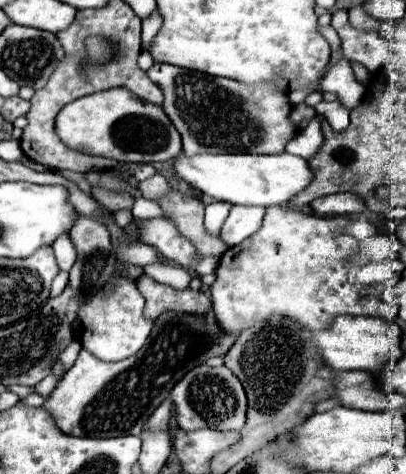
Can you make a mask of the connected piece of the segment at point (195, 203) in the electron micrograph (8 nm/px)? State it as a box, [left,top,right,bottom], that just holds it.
[161,191,227,257]

